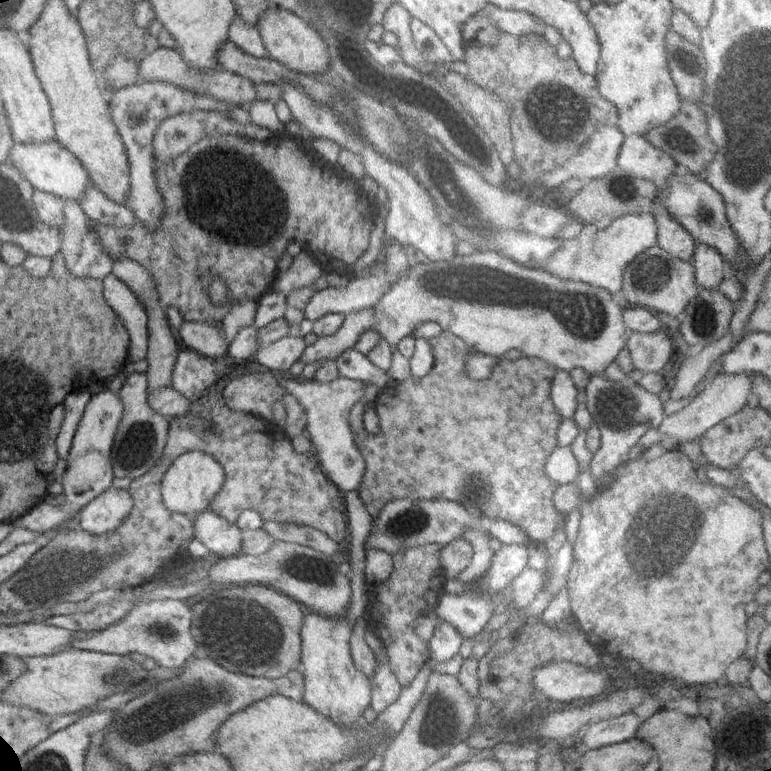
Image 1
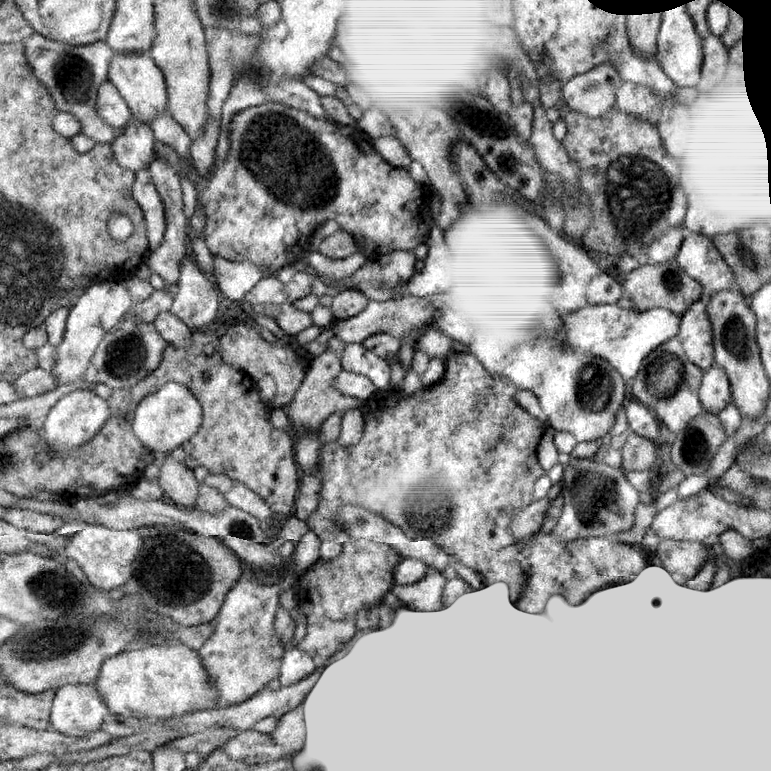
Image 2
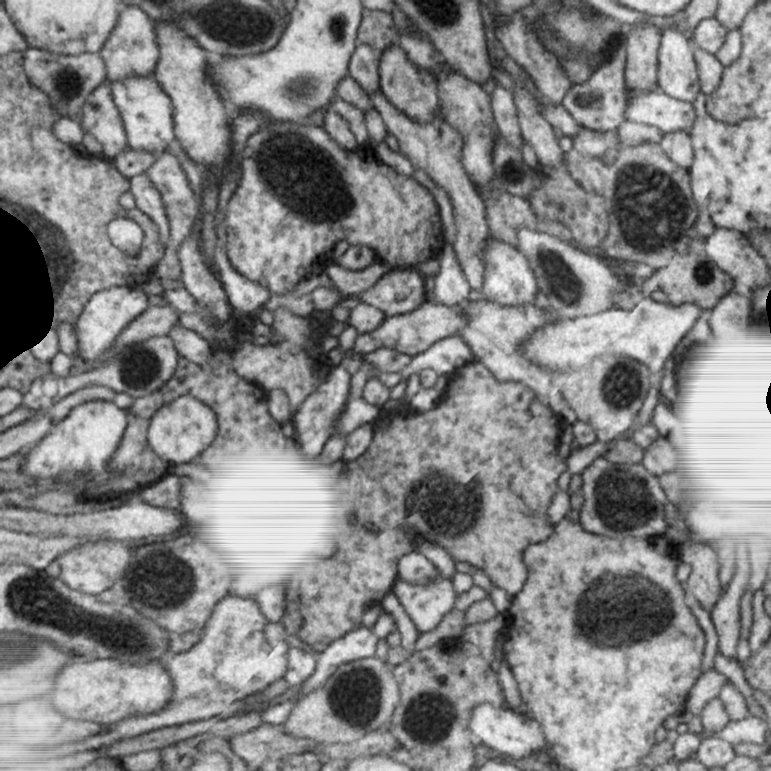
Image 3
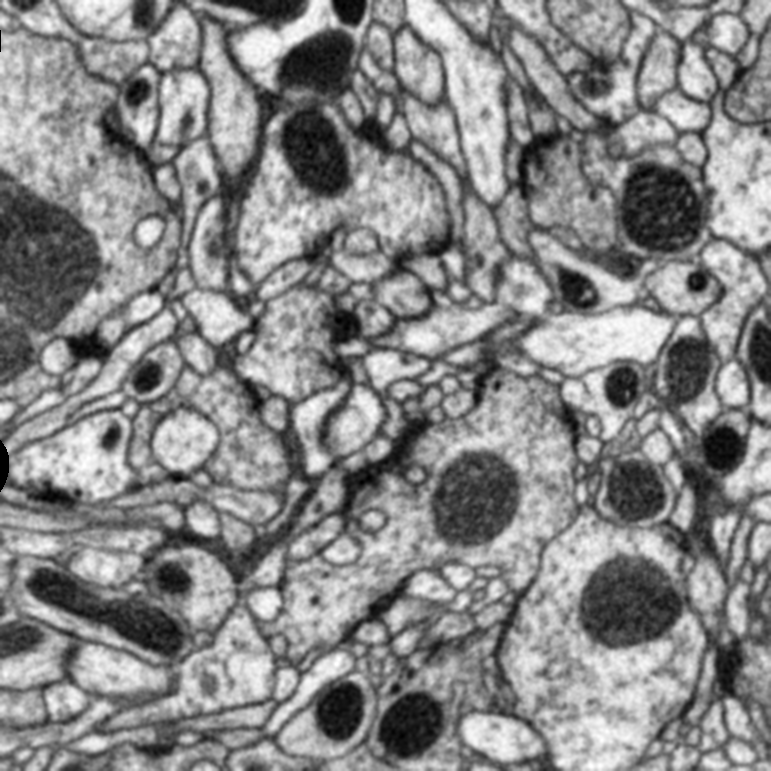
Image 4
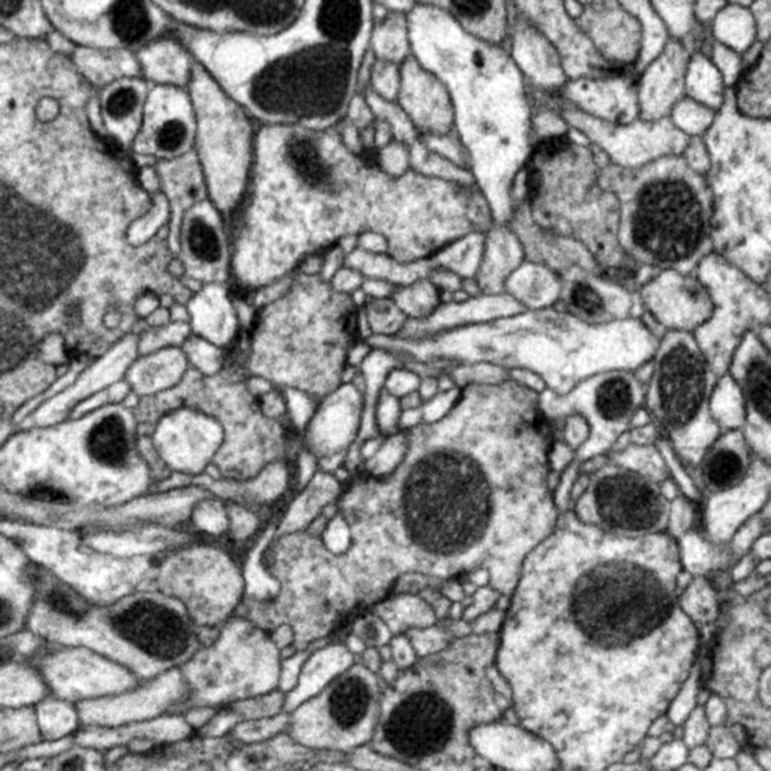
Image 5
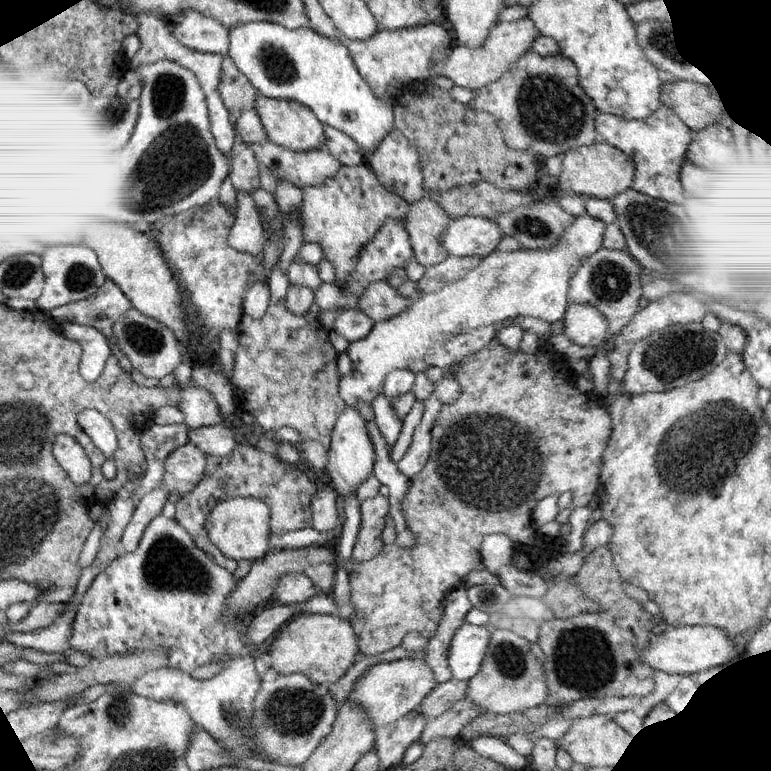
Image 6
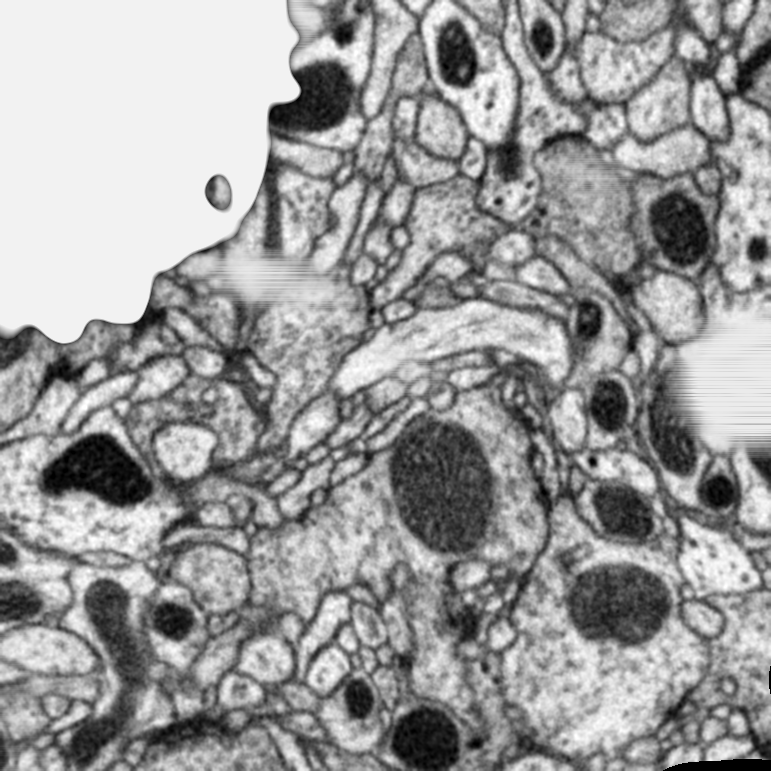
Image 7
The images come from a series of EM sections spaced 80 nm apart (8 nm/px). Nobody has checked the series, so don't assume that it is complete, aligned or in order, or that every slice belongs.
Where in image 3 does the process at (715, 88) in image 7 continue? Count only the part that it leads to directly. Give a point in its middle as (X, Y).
(678, 78)

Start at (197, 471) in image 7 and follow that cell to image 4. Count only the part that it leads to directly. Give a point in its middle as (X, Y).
(181, 443)

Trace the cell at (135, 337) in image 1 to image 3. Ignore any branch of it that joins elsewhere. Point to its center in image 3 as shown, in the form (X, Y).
(149, 201)

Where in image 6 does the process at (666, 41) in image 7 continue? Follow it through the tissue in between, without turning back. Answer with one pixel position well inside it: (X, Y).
(394, 5)

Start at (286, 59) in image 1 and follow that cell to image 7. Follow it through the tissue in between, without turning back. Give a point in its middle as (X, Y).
(439, 127)

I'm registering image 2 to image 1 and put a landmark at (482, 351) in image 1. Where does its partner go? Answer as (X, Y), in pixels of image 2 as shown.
(489, 382)

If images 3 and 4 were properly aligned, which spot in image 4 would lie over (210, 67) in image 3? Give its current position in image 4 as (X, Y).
(240, 43)

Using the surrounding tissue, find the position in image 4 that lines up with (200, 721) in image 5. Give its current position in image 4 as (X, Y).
(201, 723)

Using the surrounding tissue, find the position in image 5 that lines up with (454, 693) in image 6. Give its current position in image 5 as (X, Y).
(288, 705)

